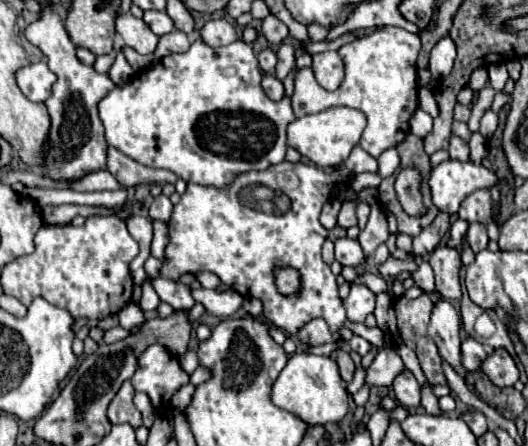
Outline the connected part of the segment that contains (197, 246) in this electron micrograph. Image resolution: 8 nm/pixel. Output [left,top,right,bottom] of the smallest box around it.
[162,145,378,341]

